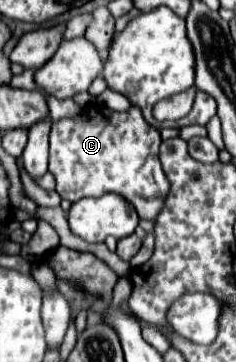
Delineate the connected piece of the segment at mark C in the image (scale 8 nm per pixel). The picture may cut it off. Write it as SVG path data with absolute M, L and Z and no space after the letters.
M89 104L83 108L83 112L75 118L63 118L53 124L49 134L49 170L55 176L57 192L63 200L77 202L85 196L101 196L105 192L117 192L125 200L129 200L139 218L143 220L155 220L159 212L165 208L165 200L169 194L169 180L163 174L161 162L159 162L159 146L161 136L159 130L149 126L135 106L131 106L127 112L113 112L101 104Z

